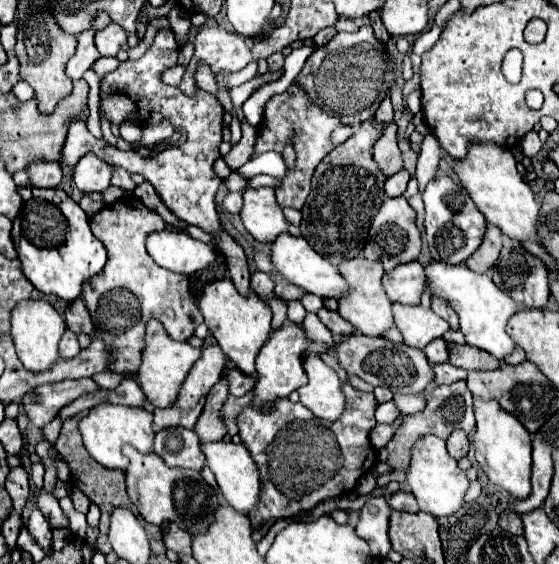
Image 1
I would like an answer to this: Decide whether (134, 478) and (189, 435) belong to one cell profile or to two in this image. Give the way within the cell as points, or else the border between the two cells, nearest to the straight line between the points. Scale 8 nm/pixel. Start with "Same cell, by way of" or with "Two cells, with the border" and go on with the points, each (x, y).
Two cells, with the border (154, 451), (157, 454), (159, 454), (159, 456), (162, 456), (163, 460), (170, 467), (186, 468), (189, 470), (196, 470), (197, 472), (201, 473)

